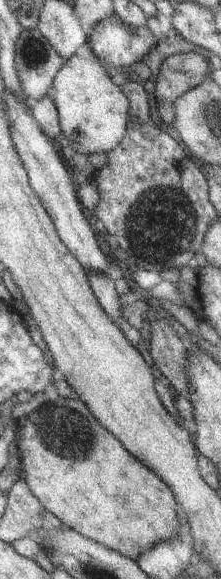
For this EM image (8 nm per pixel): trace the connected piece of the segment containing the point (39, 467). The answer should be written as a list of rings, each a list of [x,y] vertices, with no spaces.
[[[59,395],[55,402],[45,402],[19,421],[16,440],[21,478],[41,506],[71,530],[131,560],[137,560],[149,546],[179,532],[181,516],[171,488],[133,454],[129,454],[125,446],[95,420],[81,399]]]

